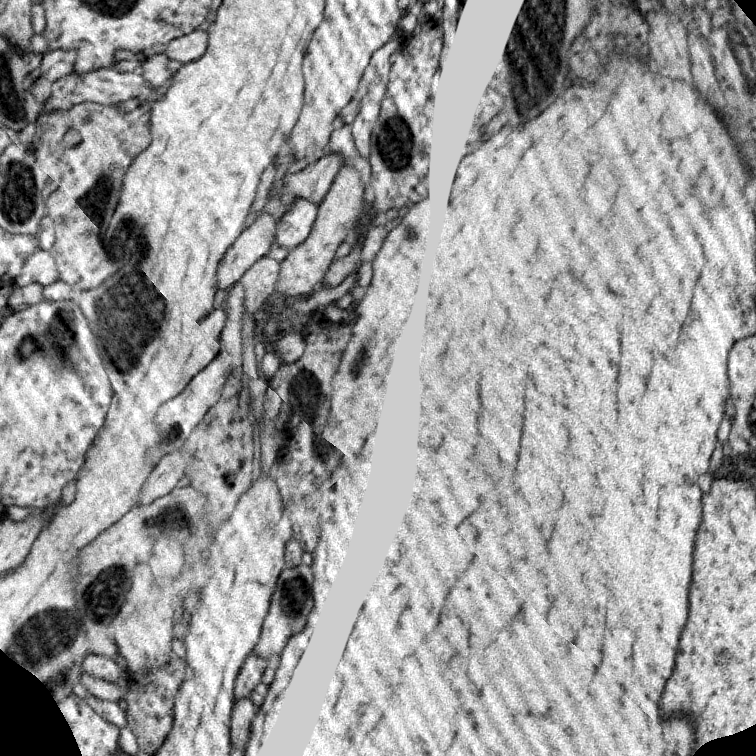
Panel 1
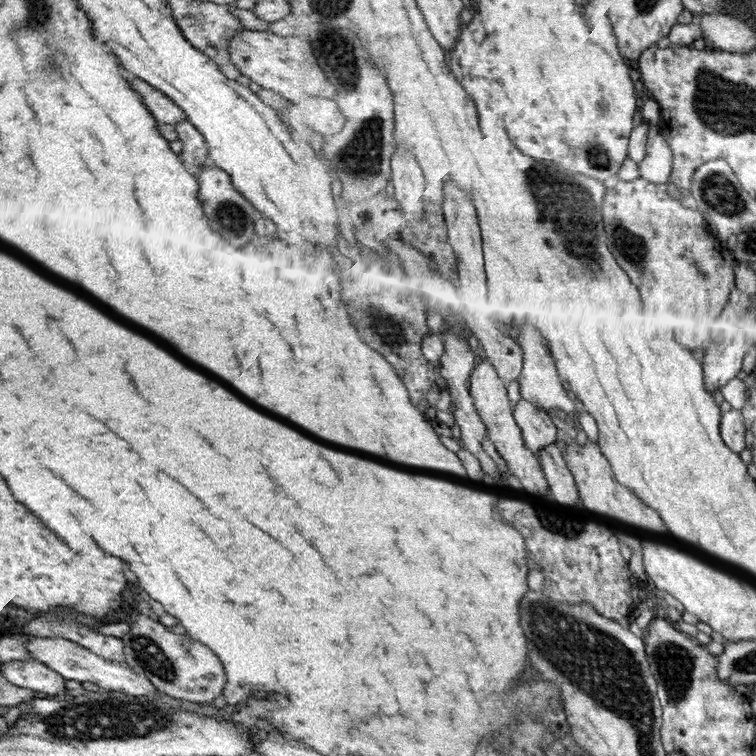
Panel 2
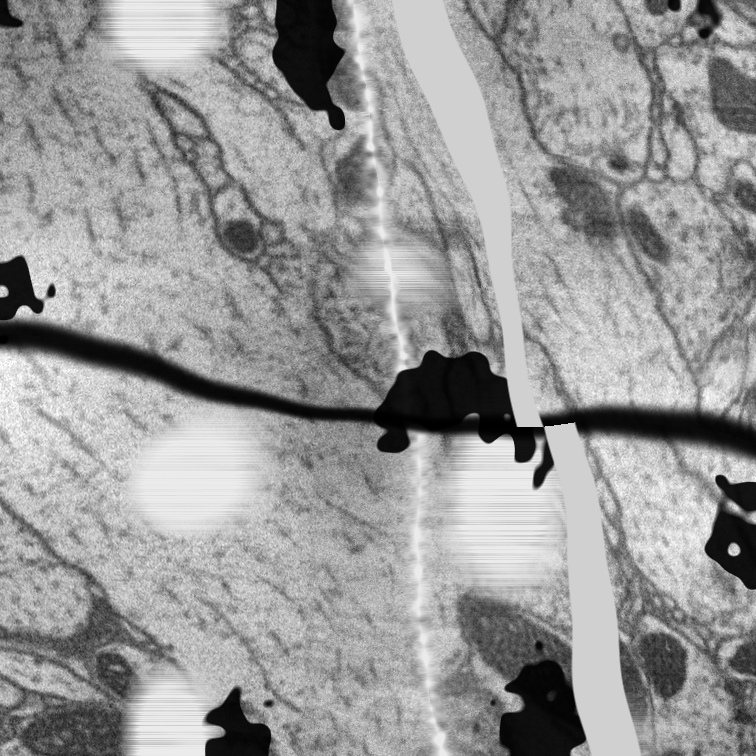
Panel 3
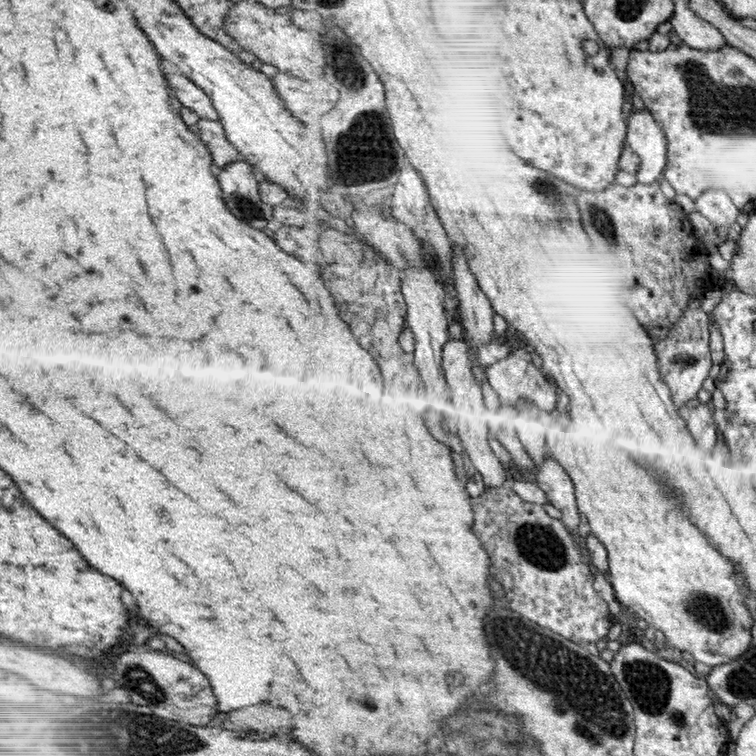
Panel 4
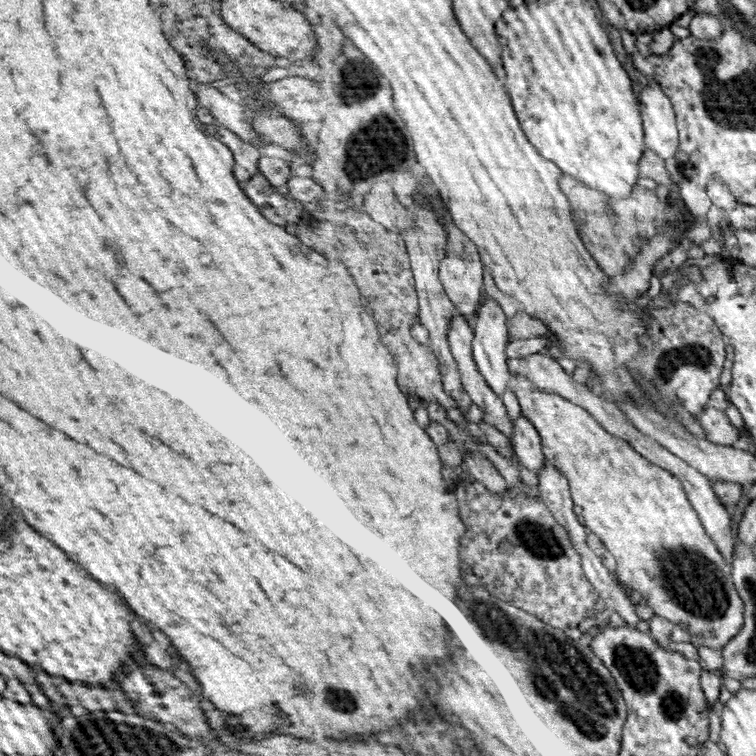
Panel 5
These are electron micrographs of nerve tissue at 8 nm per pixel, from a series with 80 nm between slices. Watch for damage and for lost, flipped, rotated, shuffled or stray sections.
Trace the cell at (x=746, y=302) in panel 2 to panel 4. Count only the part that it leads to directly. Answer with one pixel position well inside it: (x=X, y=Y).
(x=685, y=356)

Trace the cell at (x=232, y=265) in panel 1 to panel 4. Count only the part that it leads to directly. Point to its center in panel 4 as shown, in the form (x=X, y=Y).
(x=516, y=377)

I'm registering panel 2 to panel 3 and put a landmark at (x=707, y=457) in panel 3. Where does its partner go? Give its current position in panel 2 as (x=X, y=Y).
(x=694, y=527)

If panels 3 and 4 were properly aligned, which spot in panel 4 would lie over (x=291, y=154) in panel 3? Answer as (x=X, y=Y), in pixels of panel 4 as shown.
(x=292, y=129)

